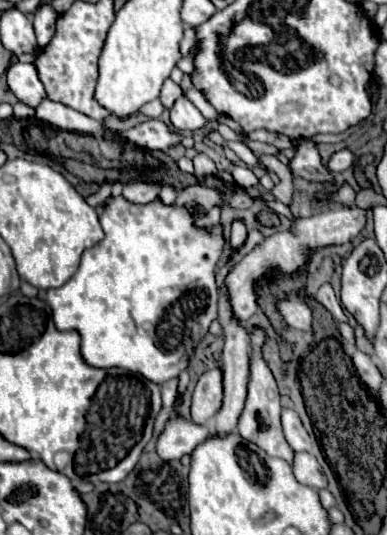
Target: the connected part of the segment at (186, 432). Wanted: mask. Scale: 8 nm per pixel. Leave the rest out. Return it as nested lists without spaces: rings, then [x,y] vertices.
[[[177,417],[169,419],[165,431],[157,441],[157,453],[165,461],[179,459],[187,453],[195,451],[195,445],[207,441],[209,429],[205,425],[195,425],[193,421],[177,421]]]

